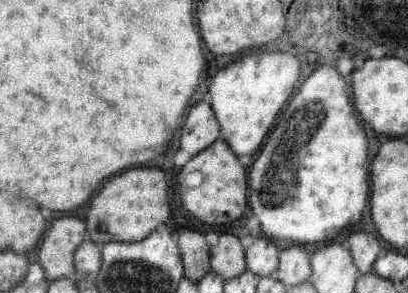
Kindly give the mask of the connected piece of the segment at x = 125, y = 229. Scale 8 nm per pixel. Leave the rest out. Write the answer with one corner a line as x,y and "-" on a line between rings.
132,169
114,177
98,191
88,211
84,213
84,221
86,231
90,233
90,240
97,245
110,241
132,243
147,238
158,223
164,223
168,219
168,213
168,189
162,171

